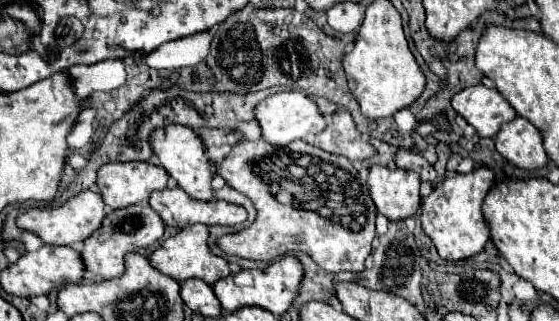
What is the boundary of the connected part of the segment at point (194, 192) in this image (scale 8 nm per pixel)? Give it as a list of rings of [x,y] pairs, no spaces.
[[[167,125],[163,129],[155,129],[149,137],[153,155],[159,157],[161,167],[169,173],[169,177],[173,177],[177,181],[177,187],[181,187],[189,197],[199,199],[199,201],[209,201],[213,199],[213,191],[211,191],[211,163],[205,157],[205,147],[203,141],[199,139],[197,133],[193,133],[189,127],[183,125]]]

